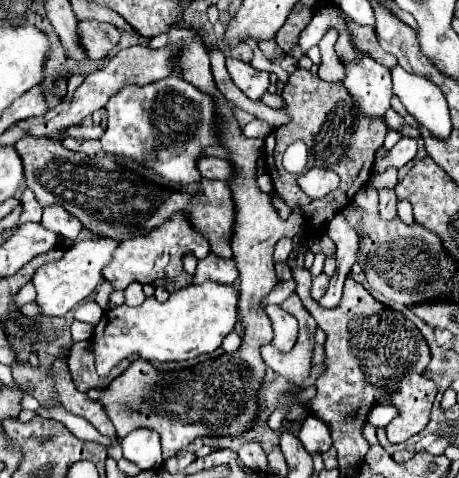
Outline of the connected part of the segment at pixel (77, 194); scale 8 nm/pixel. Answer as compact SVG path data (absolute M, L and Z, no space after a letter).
M22 138L16 142L18 154L22 156L24 164L24 180L26 186L34 192L38 204L42 208L50 204L58 204L66 208L72 216L76 216L84 228L94 232L96 236L106 236L110 240L120 240L120 234L124 238L140 234L148 234L150 230L158 228L162 222L170 220L176 212L184 212L186 218L192 222L192 228L198 230L206 240L210 242L210 252L220 256L220 258L232 258L230 250L230 236L232 236L232 226L234 226L234 202L230 188L222 184L222 180L202 180L194 192L178 192L168 186L156 184L148 178L142 178L138 172L120 166L118 162L110 160L108 156L86 156L82 152L72 152L62 148L60 140L48 140L48 138Z

